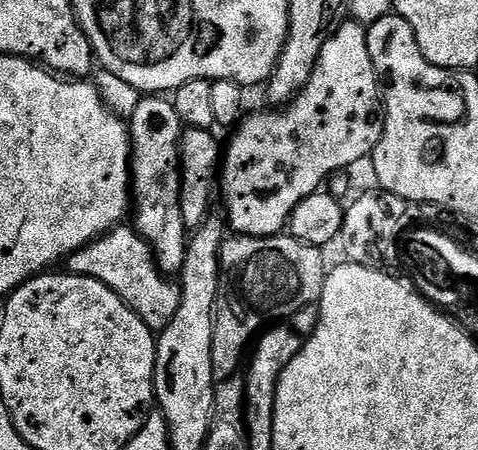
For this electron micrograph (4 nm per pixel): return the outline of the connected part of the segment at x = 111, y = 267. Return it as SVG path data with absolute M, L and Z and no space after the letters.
M122 223L116 229L110 229L103 237L84 245L78 253L72 253L67 259L67 269L80 277L90 277L115 291L143 323L154 331L160 331L175 319L175 311L179 311L181 286L176 280L170 279L161 272L153 246L148 245L137 234L137 230Z

